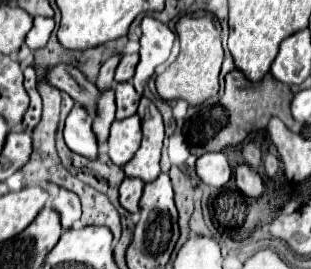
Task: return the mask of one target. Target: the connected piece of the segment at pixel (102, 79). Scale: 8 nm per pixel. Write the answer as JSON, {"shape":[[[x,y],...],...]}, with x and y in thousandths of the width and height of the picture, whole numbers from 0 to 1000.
{"shape":[[[370,201],[370,208],[357,208],[357,216],[325,245],[325,268],[318,268],[312,305],[305,305],[305,320],[318,327],[318,342],[344,342],[344,335],[363,327],[363,312],[370,312],[363,275],[370,275],[370,253],[376,253],[376,238],[383,238],[383,216],[389,216],[389,208]]]}

